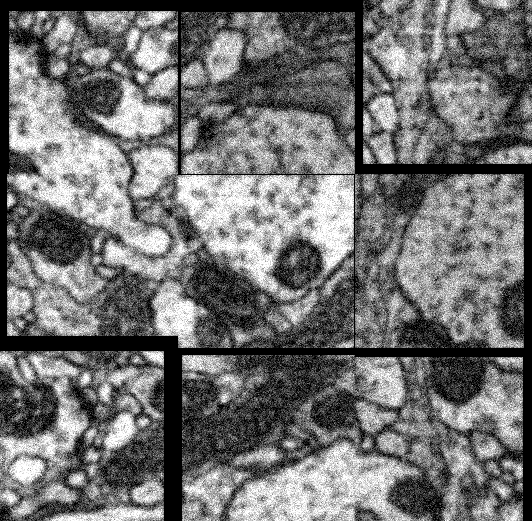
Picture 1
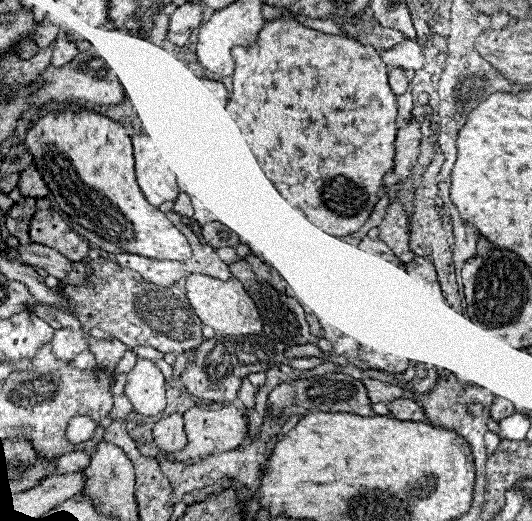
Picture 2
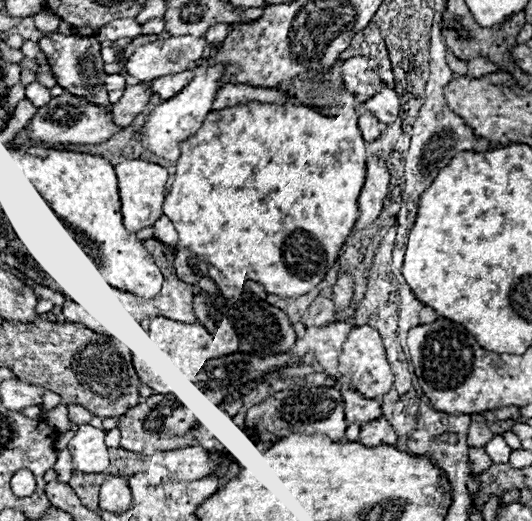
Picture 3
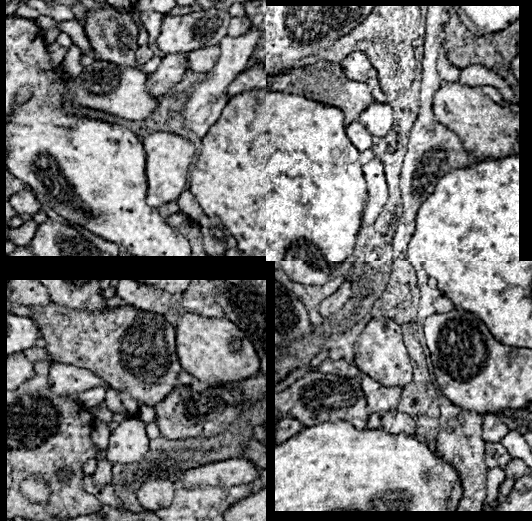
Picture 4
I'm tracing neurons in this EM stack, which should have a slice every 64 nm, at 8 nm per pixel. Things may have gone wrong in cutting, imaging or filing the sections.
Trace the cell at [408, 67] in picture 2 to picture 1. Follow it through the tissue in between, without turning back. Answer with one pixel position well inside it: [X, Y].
[384, 110]

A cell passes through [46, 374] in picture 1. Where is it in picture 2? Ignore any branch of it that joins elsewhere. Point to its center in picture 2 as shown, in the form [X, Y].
[67, 344]

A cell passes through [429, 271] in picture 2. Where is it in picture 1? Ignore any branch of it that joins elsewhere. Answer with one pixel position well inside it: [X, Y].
[379, 377]

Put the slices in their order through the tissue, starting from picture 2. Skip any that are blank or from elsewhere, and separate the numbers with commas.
2, 3, 4, 1

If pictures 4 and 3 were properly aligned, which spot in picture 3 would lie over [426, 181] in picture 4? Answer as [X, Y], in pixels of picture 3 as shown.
[432, 171]

